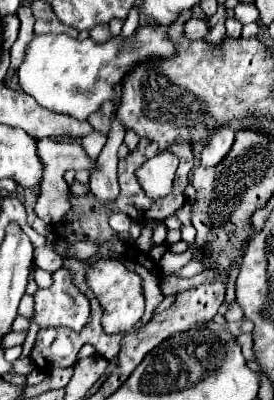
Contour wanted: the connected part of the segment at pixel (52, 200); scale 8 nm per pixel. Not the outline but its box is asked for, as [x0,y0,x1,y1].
[35,139,95,225]

